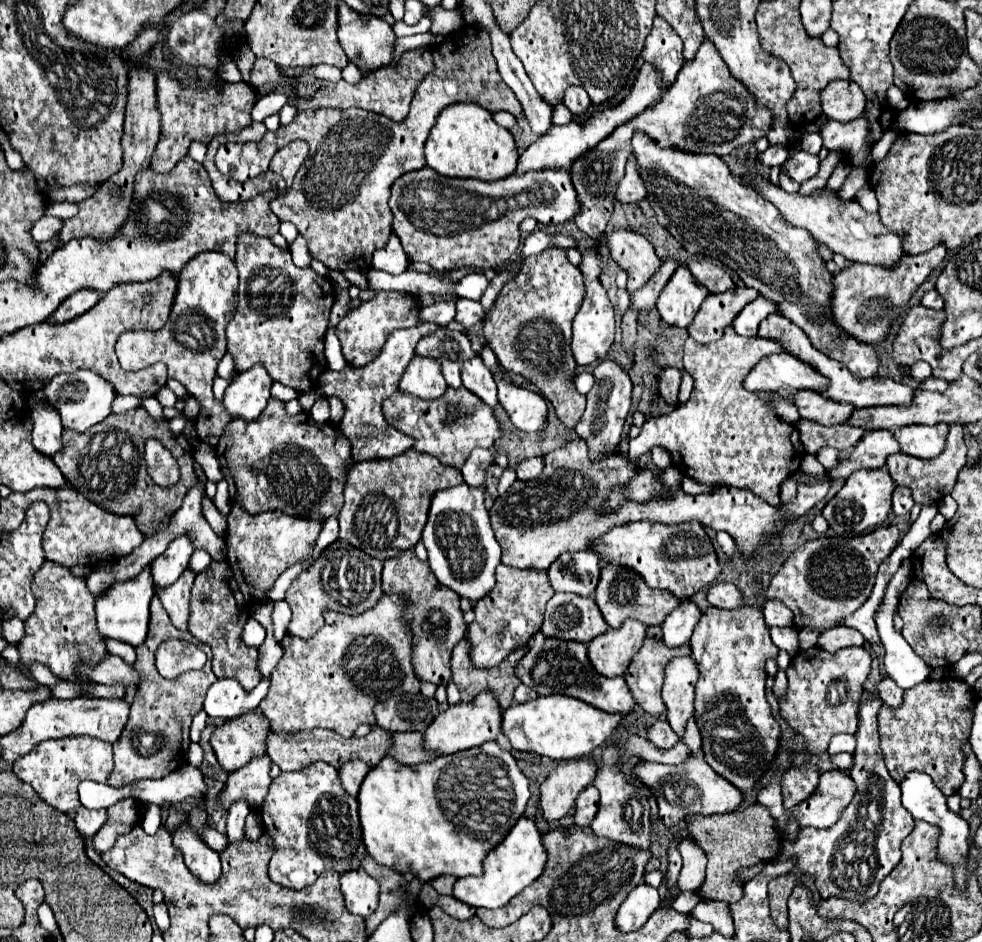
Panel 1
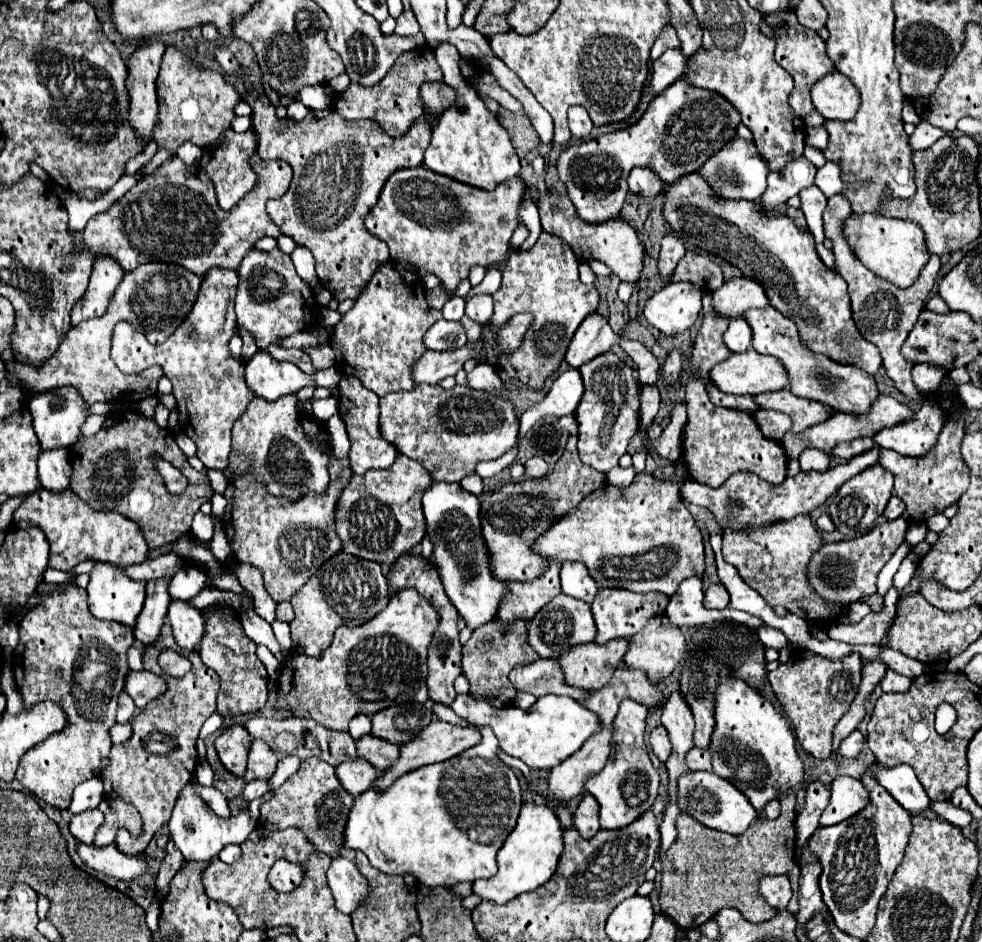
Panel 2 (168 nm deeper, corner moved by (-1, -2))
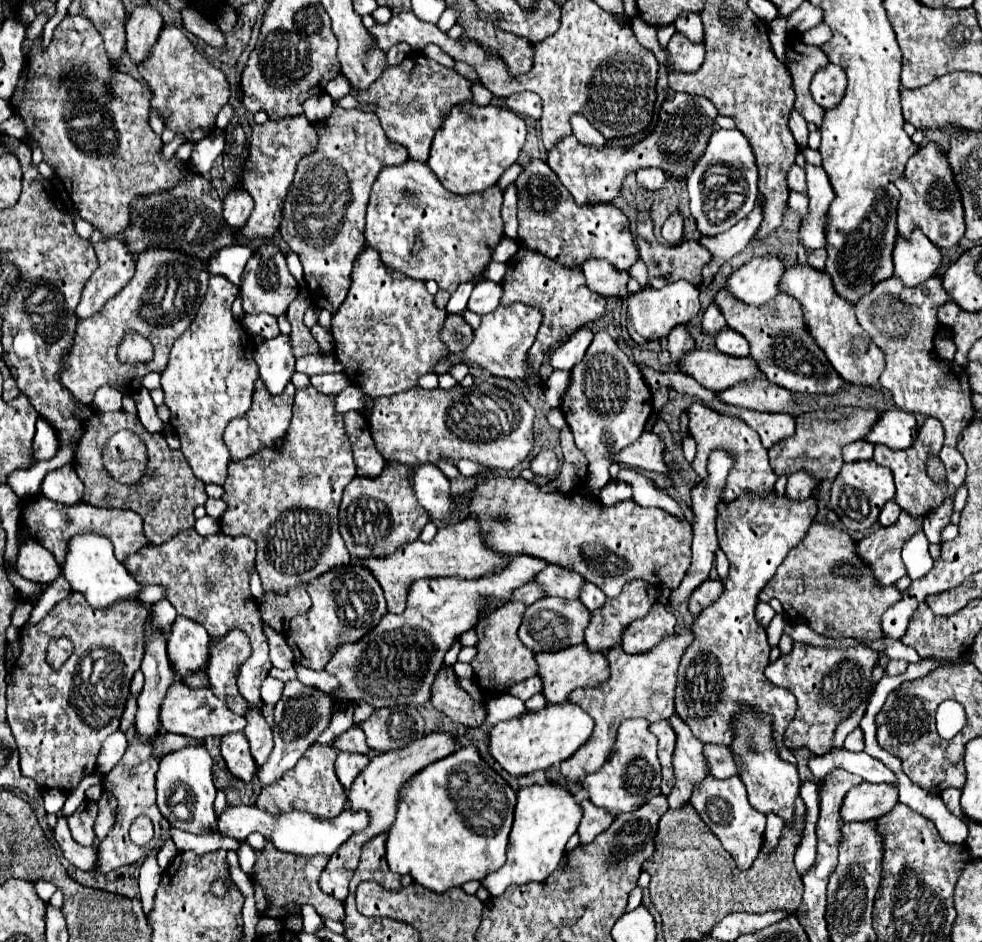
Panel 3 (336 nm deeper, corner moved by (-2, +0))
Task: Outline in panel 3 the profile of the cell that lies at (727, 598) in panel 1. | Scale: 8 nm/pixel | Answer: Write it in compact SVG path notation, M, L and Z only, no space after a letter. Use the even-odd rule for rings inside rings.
M706 580L706 582L702 582L694 590L694 596L690 596L690 600L688 600L690 614L698 616L706 606L716 602L720 598L720 594L722 594L722 582L720 580Z

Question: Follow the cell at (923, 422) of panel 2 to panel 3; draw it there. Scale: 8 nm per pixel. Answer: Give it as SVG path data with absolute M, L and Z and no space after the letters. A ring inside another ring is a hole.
M886 410L864 436L870 444L884 444L892 450L906 450L916 438L916 418L904 410Z

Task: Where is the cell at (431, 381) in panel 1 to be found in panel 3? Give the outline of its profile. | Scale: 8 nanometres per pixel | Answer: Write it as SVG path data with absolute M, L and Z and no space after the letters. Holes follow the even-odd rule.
M508 304L508 306L498 306L494 312L482 316L482 324L474 332L474 342L470 348L466 348L460 354L450 354L446 360L438 362L434 372L444 374L452 364L458 362L476 362L494 376L504 376L504 378L534 378L534 372L530 370L530 360L528 360L528 350L536 340L536 332L540 328L542 314L540 310L526 306L526 304Z

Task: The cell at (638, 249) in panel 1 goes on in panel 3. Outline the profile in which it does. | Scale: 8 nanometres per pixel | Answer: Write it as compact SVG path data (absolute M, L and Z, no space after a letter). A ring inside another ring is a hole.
M530 160L514 184L518 190L516 242L520 246L540 252L568 268L576 268L588 258L606 258L618 270L628 270L638 260L638 250L626 214L614 204L576 204L572 194L562 186L544 160Z

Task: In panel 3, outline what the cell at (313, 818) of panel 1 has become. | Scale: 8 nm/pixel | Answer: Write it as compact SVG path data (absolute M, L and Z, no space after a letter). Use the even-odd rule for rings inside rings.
M330 744L310 746L304 752L302 760L298 760L298 764L294 768L290 768L290 772L286 772L286 776L282 776L278 782L262 788L262 794L260 794L256 806L270 814L304 810L304 812L310 812L316 816L326 816L326 818L338 816L346 806L346 792L334 774L336 754L338 752Z

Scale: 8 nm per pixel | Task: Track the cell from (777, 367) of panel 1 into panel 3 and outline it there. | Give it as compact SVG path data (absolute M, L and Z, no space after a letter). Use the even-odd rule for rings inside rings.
M690 350L678 362L678 370L692 376L698 384L708 390L720 392L736 382L754 380L760 376L758 366L750 356L732 358L718 350Z

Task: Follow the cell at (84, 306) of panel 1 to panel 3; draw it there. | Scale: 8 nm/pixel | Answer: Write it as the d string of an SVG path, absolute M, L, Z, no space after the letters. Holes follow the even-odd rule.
M104 238L94 246L98 256L98 270L84 286L80 304L76 308L78 318L90 318L96 314L124 284L134 276L136 262L130 248L118 238Z

